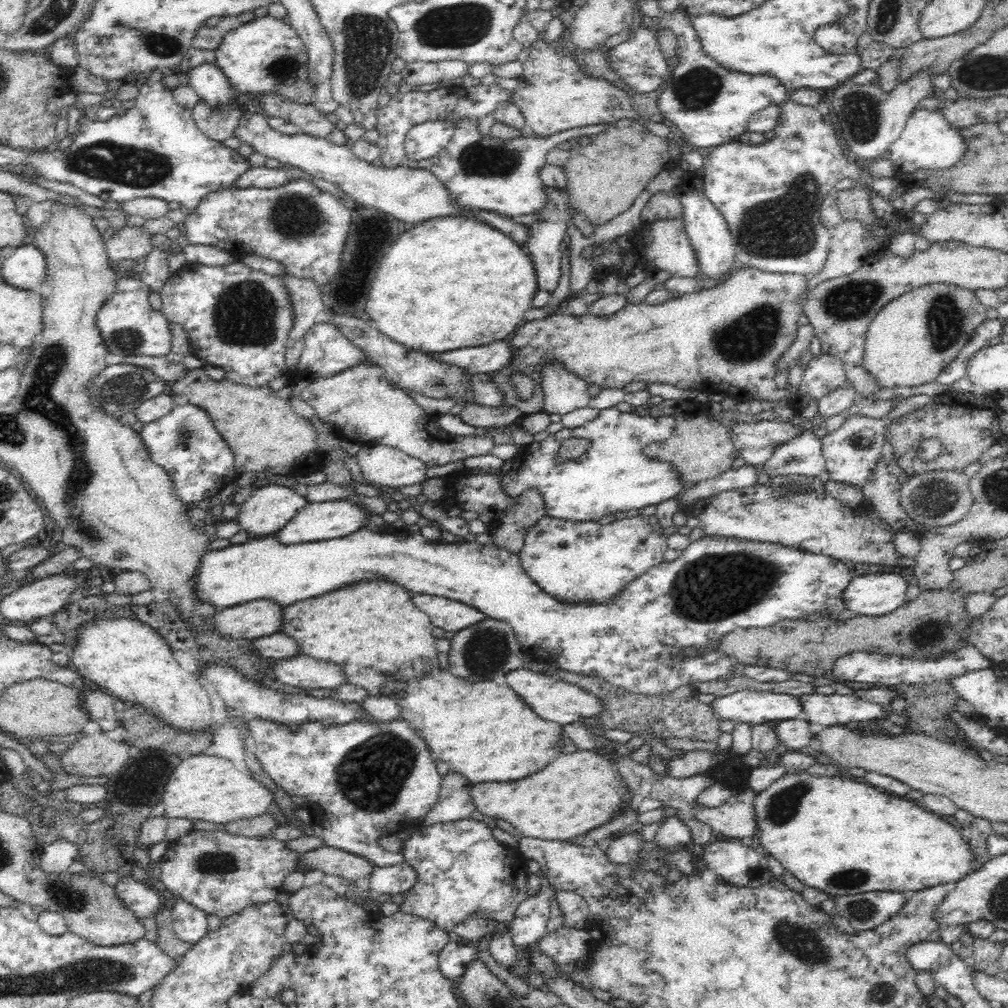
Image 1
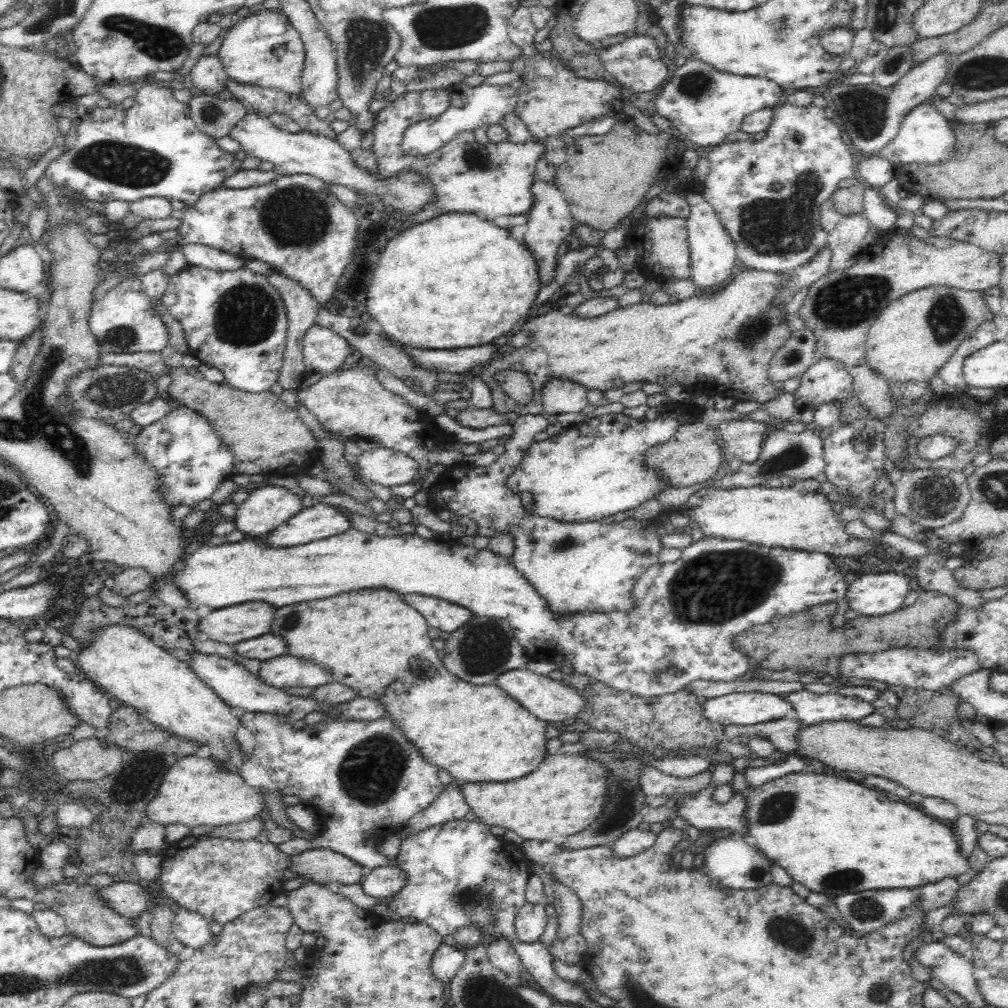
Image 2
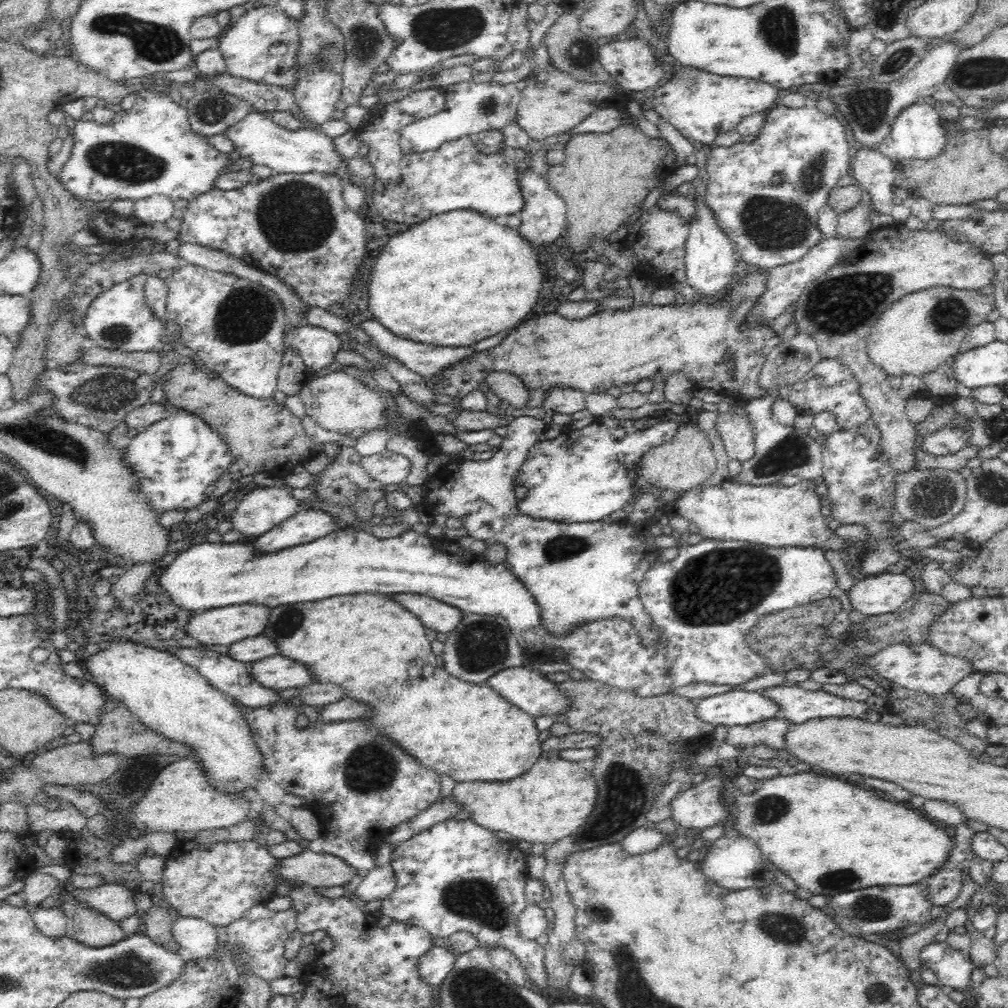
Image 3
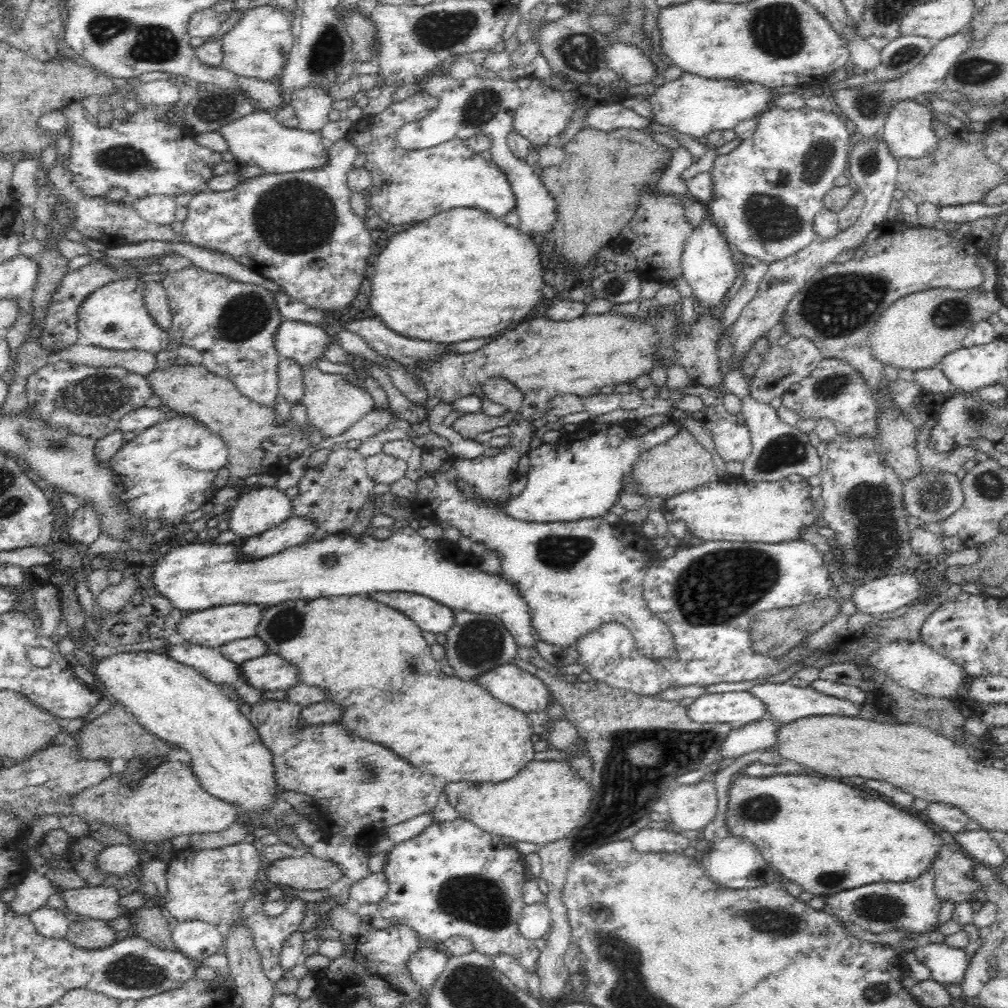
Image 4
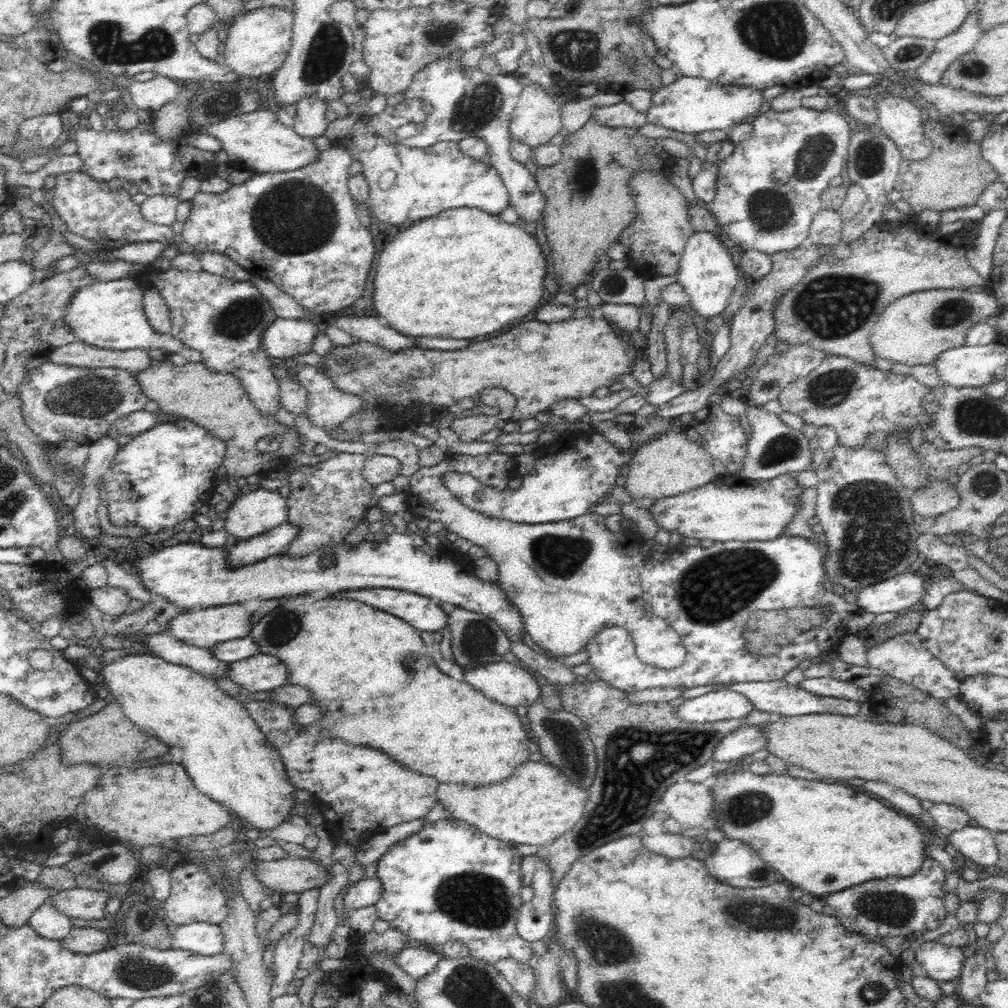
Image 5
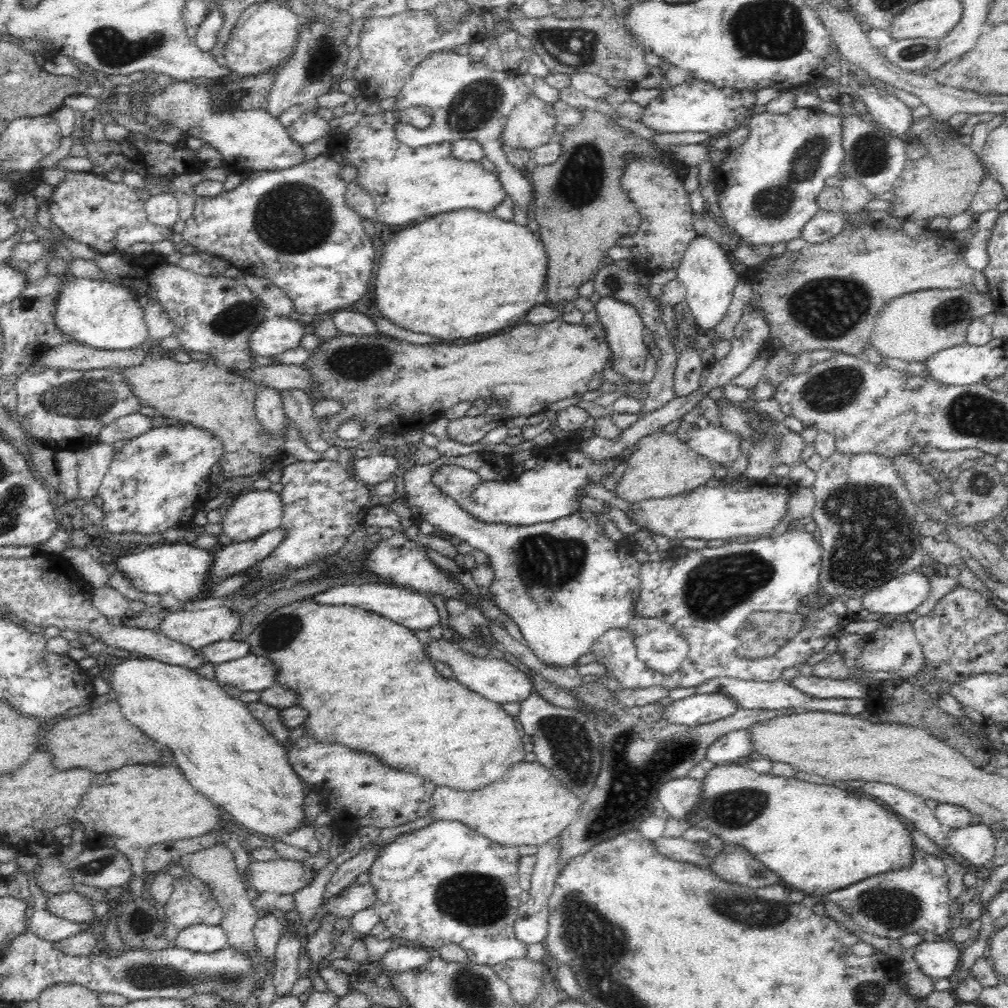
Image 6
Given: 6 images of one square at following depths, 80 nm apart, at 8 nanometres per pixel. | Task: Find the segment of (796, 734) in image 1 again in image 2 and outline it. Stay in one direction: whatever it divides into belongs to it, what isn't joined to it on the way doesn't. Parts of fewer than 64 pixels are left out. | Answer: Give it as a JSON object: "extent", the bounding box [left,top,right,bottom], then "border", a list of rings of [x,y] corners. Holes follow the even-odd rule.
{"extent":[724,719,802,754],"border":[[[779,719],[764,724],[749,726],[737,726],[734,724],[724,725],[724,732],[729,740],[735,741],[738,736],[763,736],[772,741],[777,748],[777,753],[784,754],[791,750],[797,750],[795,734],[802,728],[802,724],[796,719]]]}

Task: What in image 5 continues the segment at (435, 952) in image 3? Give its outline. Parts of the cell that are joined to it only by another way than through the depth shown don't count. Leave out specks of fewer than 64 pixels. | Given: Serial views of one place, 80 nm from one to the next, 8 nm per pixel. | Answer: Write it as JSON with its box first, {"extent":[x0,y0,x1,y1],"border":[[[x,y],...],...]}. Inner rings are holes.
{"extent":[394,947,442,980],"border":[[[406,947],[401,953],[395,954],[394,964],[398,964],[402,970],[405,970],[415,980],[423,979],[442,959],[440,955],[428,949],[416,947]]]}

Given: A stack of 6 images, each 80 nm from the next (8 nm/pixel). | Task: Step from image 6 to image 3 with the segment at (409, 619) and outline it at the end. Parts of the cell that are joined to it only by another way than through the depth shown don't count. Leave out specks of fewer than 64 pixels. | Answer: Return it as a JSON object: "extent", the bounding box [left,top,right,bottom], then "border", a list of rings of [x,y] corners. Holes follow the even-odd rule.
{"extent":[390,594,465,633],"border":[[[392,594],[390,599],[396,601],[400,607],[404,607],[412,615],[418,616],[424,628],[430,628],[437,633],[453,632],[465,613],[458,608],[423,595]]]}

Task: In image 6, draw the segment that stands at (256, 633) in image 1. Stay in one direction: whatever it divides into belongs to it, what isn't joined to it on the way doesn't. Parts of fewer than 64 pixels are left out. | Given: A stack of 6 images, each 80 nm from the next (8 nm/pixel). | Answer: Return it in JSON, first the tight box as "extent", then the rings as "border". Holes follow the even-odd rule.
{"extent":[157,606,241,649],"border":[[[216,606],[206,610],[180,610],[164,617],[157,632],[192,649],[204,648],[220,640],[231,640],[240,630],[241,614],[232,613],[229,606]]]}

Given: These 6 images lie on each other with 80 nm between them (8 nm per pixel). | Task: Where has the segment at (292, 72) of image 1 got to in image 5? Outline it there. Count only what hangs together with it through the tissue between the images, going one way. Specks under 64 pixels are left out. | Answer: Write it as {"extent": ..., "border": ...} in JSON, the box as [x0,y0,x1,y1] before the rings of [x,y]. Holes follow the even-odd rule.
{"extent":[222,6,294,78],"border":[[[266,6],[250,10],[229,26],[222,49],[222,61],[242,78],[266,76],[280,68],[290,50],[293,36],[294,13],[278,6]]]}

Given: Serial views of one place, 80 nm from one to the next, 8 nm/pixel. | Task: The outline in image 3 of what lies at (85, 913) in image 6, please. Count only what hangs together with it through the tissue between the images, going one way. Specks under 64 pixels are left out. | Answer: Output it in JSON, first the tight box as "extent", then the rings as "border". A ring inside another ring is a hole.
{"extent":[70,883,139,920],"border":[[[102,883],[87,889],[70,888],[71,895],[77,902],[85,902],[90,910],[95,910],[110,920],[122,920],[139,914],[133,895],[138,889],[126,888],[121,884]]]}

